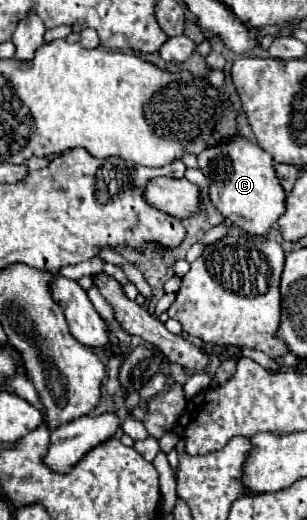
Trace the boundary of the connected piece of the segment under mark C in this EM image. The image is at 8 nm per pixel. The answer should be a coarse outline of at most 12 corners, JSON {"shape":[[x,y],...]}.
{"shape":[[236,137],[198,155],[212,205],[264,237],[286,211],[272,157]]}

